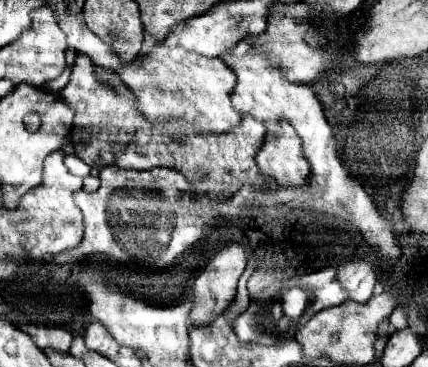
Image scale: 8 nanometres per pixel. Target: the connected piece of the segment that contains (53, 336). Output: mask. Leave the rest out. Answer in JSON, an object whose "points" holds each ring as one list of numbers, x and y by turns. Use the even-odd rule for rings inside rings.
{"points":[[20,325,22,331,26,331,30,337,34,337,34,343,40,349,54,347,58,351,68,351,72,343,72,335,58,327,42,327,42,325]]}

